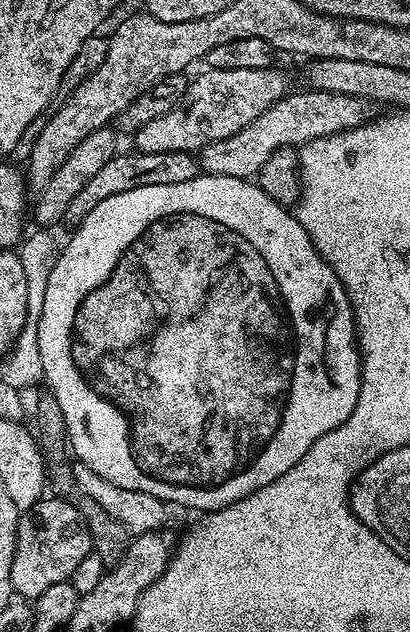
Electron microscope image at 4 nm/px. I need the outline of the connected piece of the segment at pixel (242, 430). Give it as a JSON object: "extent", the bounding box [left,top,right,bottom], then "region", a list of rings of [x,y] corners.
{"extent":[36,173,361,513],"region":[[[199,173],[191,181],[179,181],[179,185],[143,185],[143,189],[127,189],[127,193],[115,193],[115,197],[107,197],[107,201],[99,201],[83,221],[72,228],[73,236],[69,244],[60,248],[55,269],[51,269],[51,277],[47,281],[47,293],[43,293],[43,309],[36,316],[37,323],[37,355],[39,366],[43,372],[44,382],[49,382],[48,390],[59,401],[59,409],[63,409],[65,427],[69,430],[69,445],[72,454],[87,469],[95,469],[99,477],[107,477],[111,485],[123,485],[123,489],[139,489],[139,493],[151,493],[155,497],[164,499],[166,504],[178,503],[181,507],[194,507],[200,513],[212,513],[223,507],[230,507],[240,499],[245,499],[252,491],[260,487],[266,487],[268,483],[274,483],[287,469],[291,469],[327,433],[331,433],[339,425],[351,417],[355,405],[359,401],[359,389],[361,388],[361,360],[356,350],[341,351],[333,355],[329,363],[325,360],[325,342],[329,339],[329,322],[332,319],[352,320],[353,306],[345,292],[345,286],[337,279],[337,274],[327,265],[327,261],[315,249],[307,229],[299,225],[296,214],[288,206],[276,203],[261,189],[256,182],[240,179],[239,177],[219,177],[218,175],[206,175]]]}

